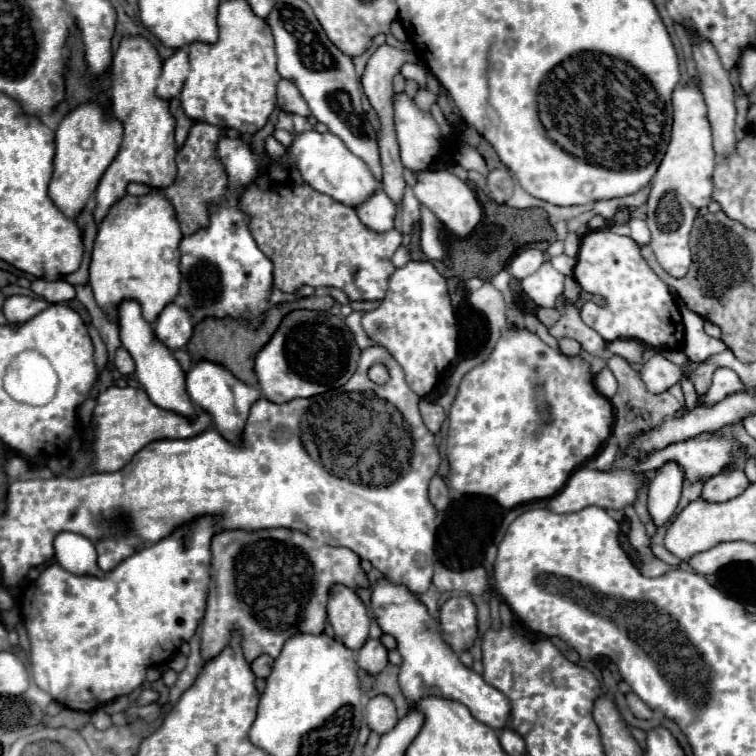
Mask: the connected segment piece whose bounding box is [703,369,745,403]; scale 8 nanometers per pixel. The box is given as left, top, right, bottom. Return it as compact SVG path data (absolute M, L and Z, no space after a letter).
M717 369L713 375L713 385L705 395L703 403L719 403L721 399L725 399L725 395L737 393L741 391L741 387L745 389L745 385L741 383L739 375L731 369Z

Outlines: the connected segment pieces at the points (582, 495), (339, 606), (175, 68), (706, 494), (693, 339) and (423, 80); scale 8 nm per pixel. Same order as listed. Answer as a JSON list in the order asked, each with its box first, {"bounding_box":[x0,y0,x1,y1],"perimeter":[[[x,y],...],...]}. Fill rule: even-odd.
[{"bounding_box":[547,469,641,513],"perimeter":[[[575,469],[563,489],[547,501],[547,509],[555,513],[575,513],[589,505],[597,505],[603,509],[623,509],[629,503],[635,503],[637,489],[641,485],[641,477],[629,469],[619,471],[597,471],[597,469]]]},{"bounding_box":[329,585,369,651],"perimeter":[[[335,585],[329,595],[329,623],[339,643],[359,651],[369,637],[369,613],[357,593],[345,585]]]},{"bounding_box":[157,51,189,99],"perimeter":[[[175,51],[165,63],[163,63],[163,71],[157,83],[157,97],[159,99],[173,99],[181,93],[181,87],[187,79],[189,73],[189,59],[187,59],[187,51]]]},{"bounding_box":[701,469,749,503],"perimeter":[[[733,469],[727,475],[717,475],[717,477],[711,477],[709,481],[705,481],[701,499],[709,501],[709,503],[729,501],[729,499],[741,495],[747,487],[749,487],[749,479],[745,477],[745,473],[739,469]]]},{"bounding_box":[681,307,727,361],"perimeter":[[[681,307],[683,313],[683,323],[685,323],[685,345],[683,345],[683,353],[691,359],[691,361],[705,361],[707,357],[711,357],[711,353],[719,353],[725,351],[727,345],[721,339],[709,337],[703,329],[703,319]]]},{"bounding_box":[401,63,427,89],"perimeter":[[[405,63],[405,67],[401,69],[401,75],[405,79],[413,79],[417,81],[419,89],[425,89],[427,87],[427,71],[421,63]]]}]

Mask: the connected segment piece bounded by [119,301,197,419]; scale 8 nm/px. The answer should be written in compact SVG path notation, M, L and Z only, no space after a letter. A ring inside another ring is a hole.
M123 301L121 303L121 307L119 307L119 333L121 333L123 347L129 351L129 355L135 361L135 375L137 375L141 387L145 389L145 393L149 395L149 399L161 409L169 409L177 415L187 417L187 419L195 419L197 409L187 395L185 373L183 373L181 365L175 361L173 353L167 347L161 347L161 343L157 343L157 337L153 335L153 325L143 319L141 307L137 301Z

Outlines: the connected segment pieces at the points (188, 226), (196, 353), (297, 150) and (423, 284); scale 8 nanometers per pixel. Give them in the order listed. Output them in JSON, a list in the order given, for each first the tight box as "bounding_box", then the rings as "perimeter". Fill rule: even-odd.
[{"bounding_box":[157,123,239,235],"perimeter":[[[193,123],[183,149],[177,151],[177,177],[175,177],[175,181],[165,189],[157,189],[173,205],[175,217],[177,217],[177,223],[179,223],[183,235],[191,235],[193,231],[197,231],[197,227],[205,227],[207,207],[211,203],[223,201],[227,195],[227,175],[215,157],[217,139],[223,133],[233,135],[233,137],[239,135],[233,129],[219,129],[209,123]]]},{"bounding_box":[187,295,335,385],"perimeter":[[[311,295],[311,297],[303,297],[303,299],[297,299],[297,301],[291,301],[291,303],[279,303],[279,305],[273,305],[273,309],[269,309],[265,313],[265,319],[263,319],[263,325],[259,329],[251,329],[249,325],[245,325],[245,321],[237,321],[237,319],[231,319],[231,317],[225,317],[225,319],[205,319],[201,321],[195,331],[193,331],[193,337],[191,341],[187,343],[187,353],[191,357],[193,363],[199,363],[199,361],[211,361],[211,363],[219,363],[223,365],[225,369],[229,369],[239,381],[247,383],[247,385],[257,385],[257,377],[255,377],[255,371],[253,371],[253,361],[257,357],[257,353],[267,345],[267,341],[273,337],[273,333],[277,331],[281,319],[295,311],[295,309],[313,309],[313,311],[329,311],[333,307],[335,299],[329,297],[329,295]]]},{"bounding_box":[281,131,381,207],"perimeter":[[[303,131],[293,137],[293,143],[285,149],[285,157],[281,159],[281,165],[285,169],[299,169],[301,177],[307,185],[317,189],[319,193],[325,193],[333,197],[335,201],[341,201],[349,207],[357,207],[363,203],[375,189],[381,187],[377,179],[373,179],[369,167],[365,167],[365,161],[353,155],[345,143],[333,135],[333,133],[319,133],[319,131]]]},{"bounding_box":[361,261,457,397],"perimeter":[[[409,261],[389,277],[385,299],[377,309],[363,313],[361,325],[375,345],[387,349],[401,365],[407,385],[425,397],[443,371],[457,357],[457,325],[447,293],[447,281],[431,261]]]}]

